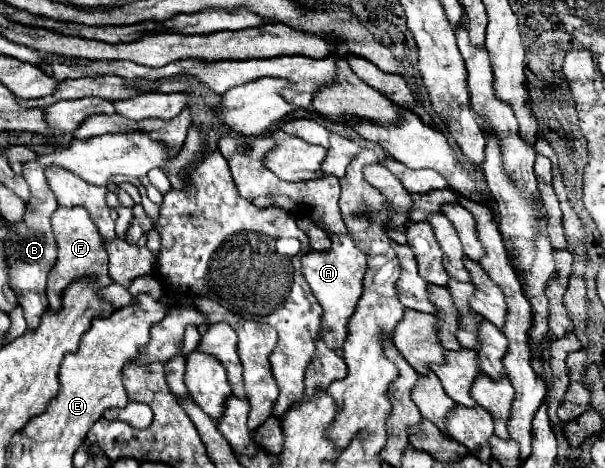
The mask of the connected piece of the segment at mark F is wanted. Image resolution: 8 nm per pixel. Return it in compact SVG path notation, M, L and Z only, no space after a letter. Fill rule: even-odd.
M81 206L57 208L53 212L51 222L53 222L53 232L59 244L59 258L57 258L57 264L49 272L47 296L49 296L49 308L59 310L59 294L63 294L63 290L71 282L75 282L75 278L85 278L85 276L97 278L100 287L108 286L113 281L108 274L108 256L103 248L103 238L97 232L97 226L93 224L85 208Z

